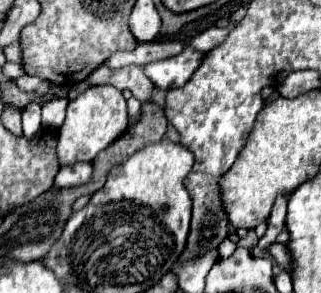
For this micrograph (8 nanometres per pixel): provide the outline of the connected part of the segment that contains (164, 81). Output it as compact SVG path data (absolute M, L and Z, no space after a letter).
M185 47L177 57L145 65L145 75L159 89L165 89L165 91L183 87L191 79L191 75L197 71L203 57L205 57L205 53L201 53L193 47Z

